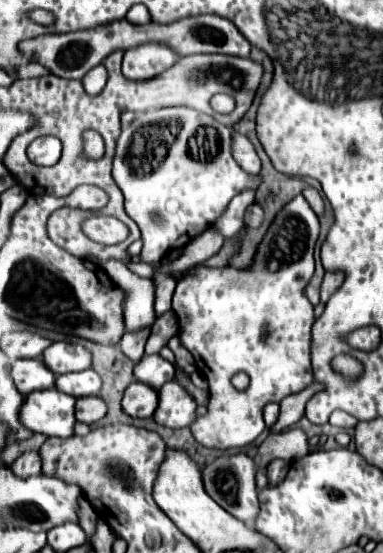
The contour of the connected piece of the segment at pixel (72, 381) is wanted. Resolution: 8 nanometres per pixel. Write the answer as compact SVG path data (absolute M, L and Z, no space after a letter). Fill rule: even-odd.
M94 369L78 371L78 373L66 373L58 375L56 383L58 391L78 397L88 397L88 395L98 395L102 389L102 377Z

